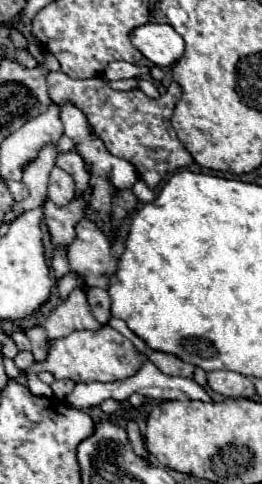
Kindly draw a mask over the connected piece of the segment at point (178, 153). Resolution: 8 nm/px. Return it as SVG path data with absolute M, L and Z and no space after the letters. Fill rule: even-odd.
M61 71L49 73L47 85L53 103L59 105L61 99L73 99L73 103L77 103L77 107L81 107L81 111L89 115L89 123L93 123L93 129L97 131L97 135L101 135L107 149L113 155L133 163L139 179L143 179L149 189L155 189L167 175L171 175L179 167L189 167L193 163L193 157L187 153L171 127L171 113L181 99L179 83L171 81L167 93L157 99L147 97L141 89L115 91L101 77L71 79Z

